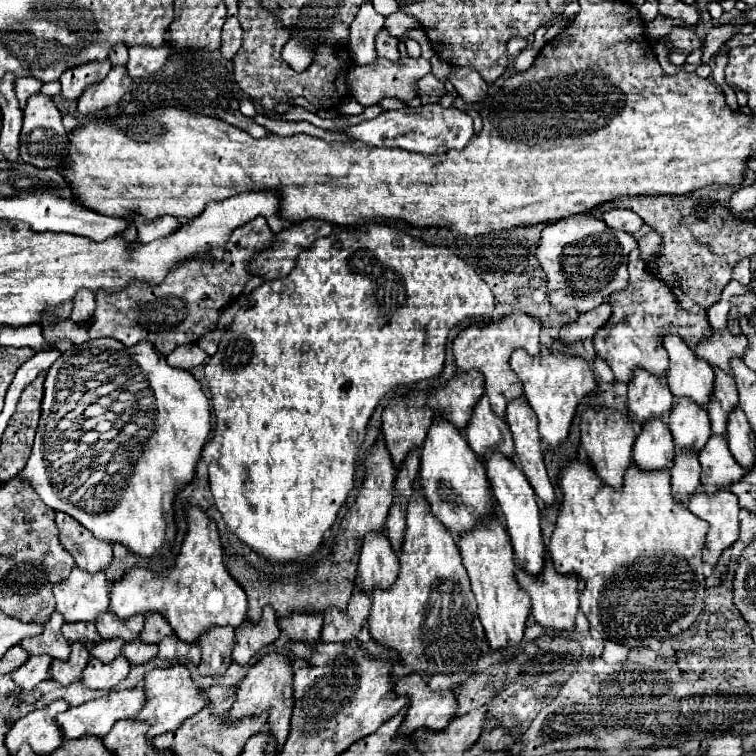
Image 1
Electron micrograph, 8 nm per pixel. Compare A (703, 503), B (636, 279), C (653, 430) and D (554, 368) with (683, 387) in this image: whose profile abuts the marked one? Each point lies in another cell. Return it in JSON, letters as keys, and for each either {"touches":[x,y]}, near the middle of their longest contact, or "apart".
{"A":"apart","B":{"touches":[667,351]},"C":"apart","D":"apart"}

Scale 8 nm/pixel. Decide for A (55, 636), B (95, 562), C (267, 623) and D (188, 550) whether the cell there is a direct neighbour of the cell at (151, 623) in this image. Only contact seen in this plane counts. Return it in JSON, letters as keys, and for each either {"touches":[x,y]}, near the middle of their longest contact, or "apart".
{"A":"apart","B":"apart","C":"apart","D":{"touches":[164,617]}}

